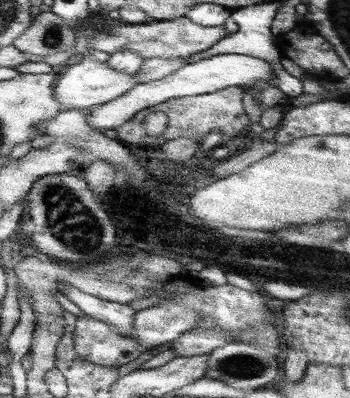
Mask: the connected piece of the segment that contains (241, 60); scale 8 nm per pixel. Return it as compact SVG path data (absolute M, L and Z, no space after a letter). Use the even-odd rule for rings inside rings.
M217 54L210 58L203 58L193 63L187 63L182 68L176 70L176 72L160 80L138 83L134 88L124 93L124 95L94 107L90 115L88 117L85 116L85 119L91 126L92 131L100 133L107 128L115 130L123 122L128 122L128 119L131 119L139 110L157 106L158 104L168 102L172 98L211 94L233 86L244 88L246 86L253 86L253 84L271 82L273 78L275 82L275 76L274 67L267 60L243 54Z

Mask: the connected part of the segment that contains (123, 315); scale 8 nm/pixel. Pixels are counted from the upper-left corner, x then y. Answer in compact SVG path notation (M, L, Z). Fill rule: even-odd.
M60 284L60 291L94 320L104 321L108 326L122 334L129 334L133 329L132 323L137 311L130 306L102 300L68 284Z

